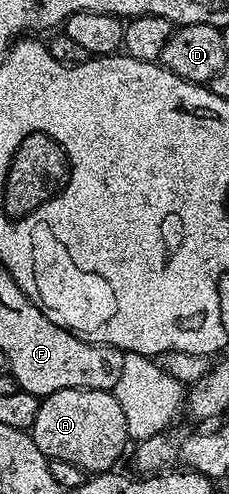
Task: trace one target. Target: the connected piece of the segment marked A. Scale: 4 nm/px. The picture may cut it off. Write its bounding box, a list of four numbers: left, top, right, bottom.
[30,388,130,474]

